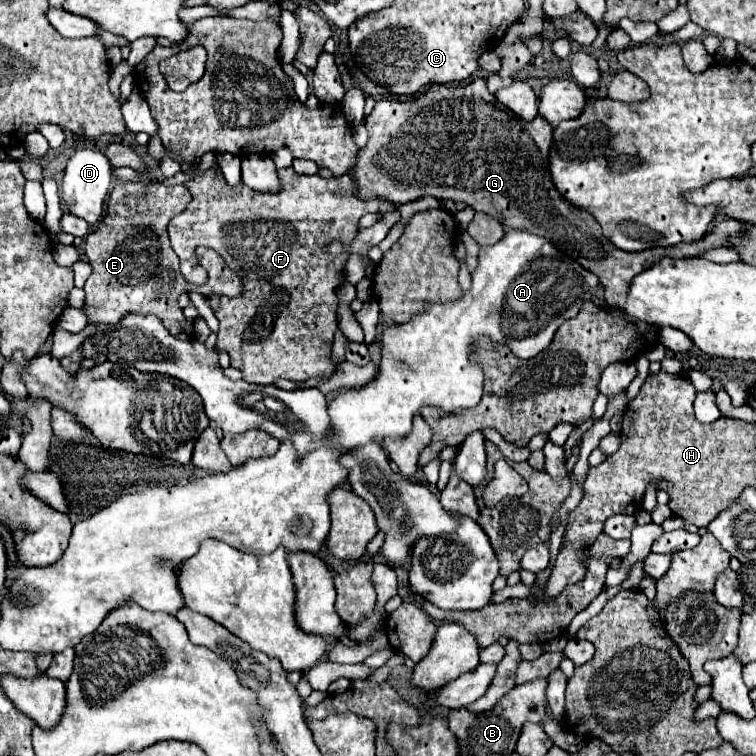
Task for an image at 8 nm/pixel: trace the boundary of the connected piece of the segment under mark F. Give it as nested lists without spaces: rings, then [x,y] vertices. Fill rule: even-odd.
[[[152,136],[146,144],[146,152],[160,162],[162,158],[172,158],[180,164],[182,172],[190,174],[190,180],[184,184],[188,192],[192,194],[192,202],[188,208],[170,220],[168,234],[174,252],[180,258],[180,272],[190,283],[203,285],[208,280],[207,272],[196,264],[194,250],[196,246],[210,246],[212,250],[218,250],[218,254],[224,258],[226,266],[236,270],[242,278],[242,294],[238,298],[228,296],[216,296],[212,294],[208,304],[214,308],[214,316],[220,322],[218,330],[218,344],[216,348],[226,350],[230,354],[230,366],[238,368],[242,372],[242,378],[252,384],[274,384],[278,378],[288,380],[306,380],[310,376],[328,378],[334,374],[336,366],[332,364],[332,338],[338,330],[336,322],[336,308],[338,308],[338,296],[336,290],[344,282],[344,266],[346,266],[347,252],[333,257],[326,251],[326,246],[334,240],[340,240],[344,246],[348,246],[354,240],[358,220],[368,212],[390,212],[394,210],[394,204],[382,202],[382,200],[358,200],[354,196],[354,182],[348,174],[334,176],[334,178],[320,178],[314,176],[298,176],[294,168],[282,168],[278,170],[280,178],[280,190],[274,194],[260,194],[256,190],[250,190],[244,182],[238,186],[230,186],[224,180],[224,174],[214,164],[208,170],[198,168],[198,160],[184,162],[180,156],[168,152],[160,138]],[[276,292],[288,292],[290,300],[270,300]]]

